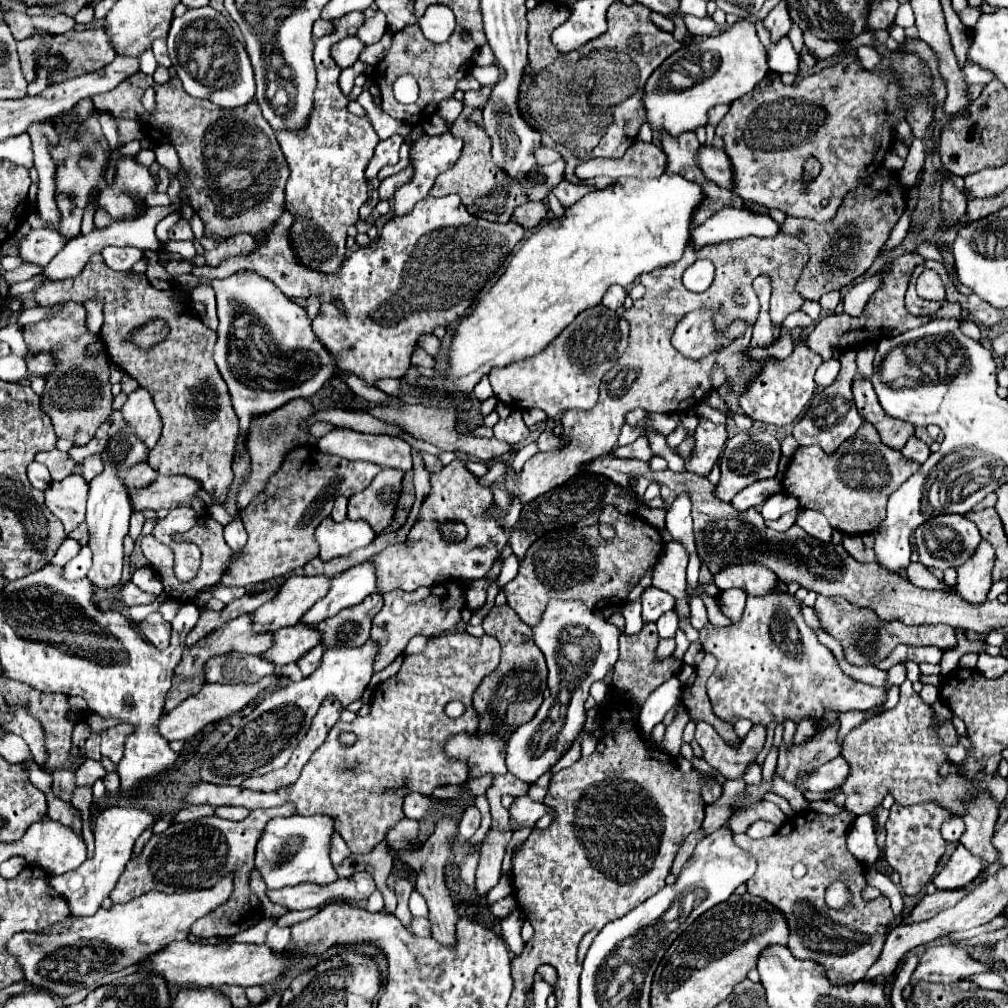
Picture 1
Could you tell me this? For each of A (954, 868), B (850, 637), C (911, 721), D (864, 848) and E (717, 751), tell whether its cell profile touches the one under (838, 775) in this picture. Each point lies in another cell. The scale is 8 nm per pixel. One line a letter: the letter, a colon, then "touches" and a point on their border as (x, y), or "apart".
A: apart
B: apart
C: touches (848, 768)
D: apart
E: apart

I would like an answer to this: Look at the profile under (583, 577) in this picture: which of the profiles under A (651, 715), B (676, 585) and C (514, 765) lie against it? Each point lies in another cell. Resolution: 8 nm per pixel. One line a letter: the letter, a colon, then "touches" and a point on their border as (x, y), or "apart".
A: apart
B: touches (659, 556)
C: touches (565, 600)

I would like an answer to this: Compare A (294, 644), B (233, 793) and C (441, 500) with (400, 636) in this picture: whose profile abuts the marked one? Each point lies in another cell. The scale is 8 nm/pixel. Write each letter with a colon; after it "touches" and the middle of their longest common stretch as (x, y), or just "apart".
A: apart
B: touches (441, 634)
C: touches (408, 591)

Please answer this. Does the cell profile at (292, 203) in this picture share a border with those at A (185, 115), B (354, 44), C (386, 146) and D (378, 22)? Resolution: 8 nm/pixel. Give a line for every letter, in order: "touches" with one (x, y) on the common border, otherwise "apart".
A: touches (287, 167)
B: touches (331, 48)
C: touches (369, 161)
D: touches (360, 27)

